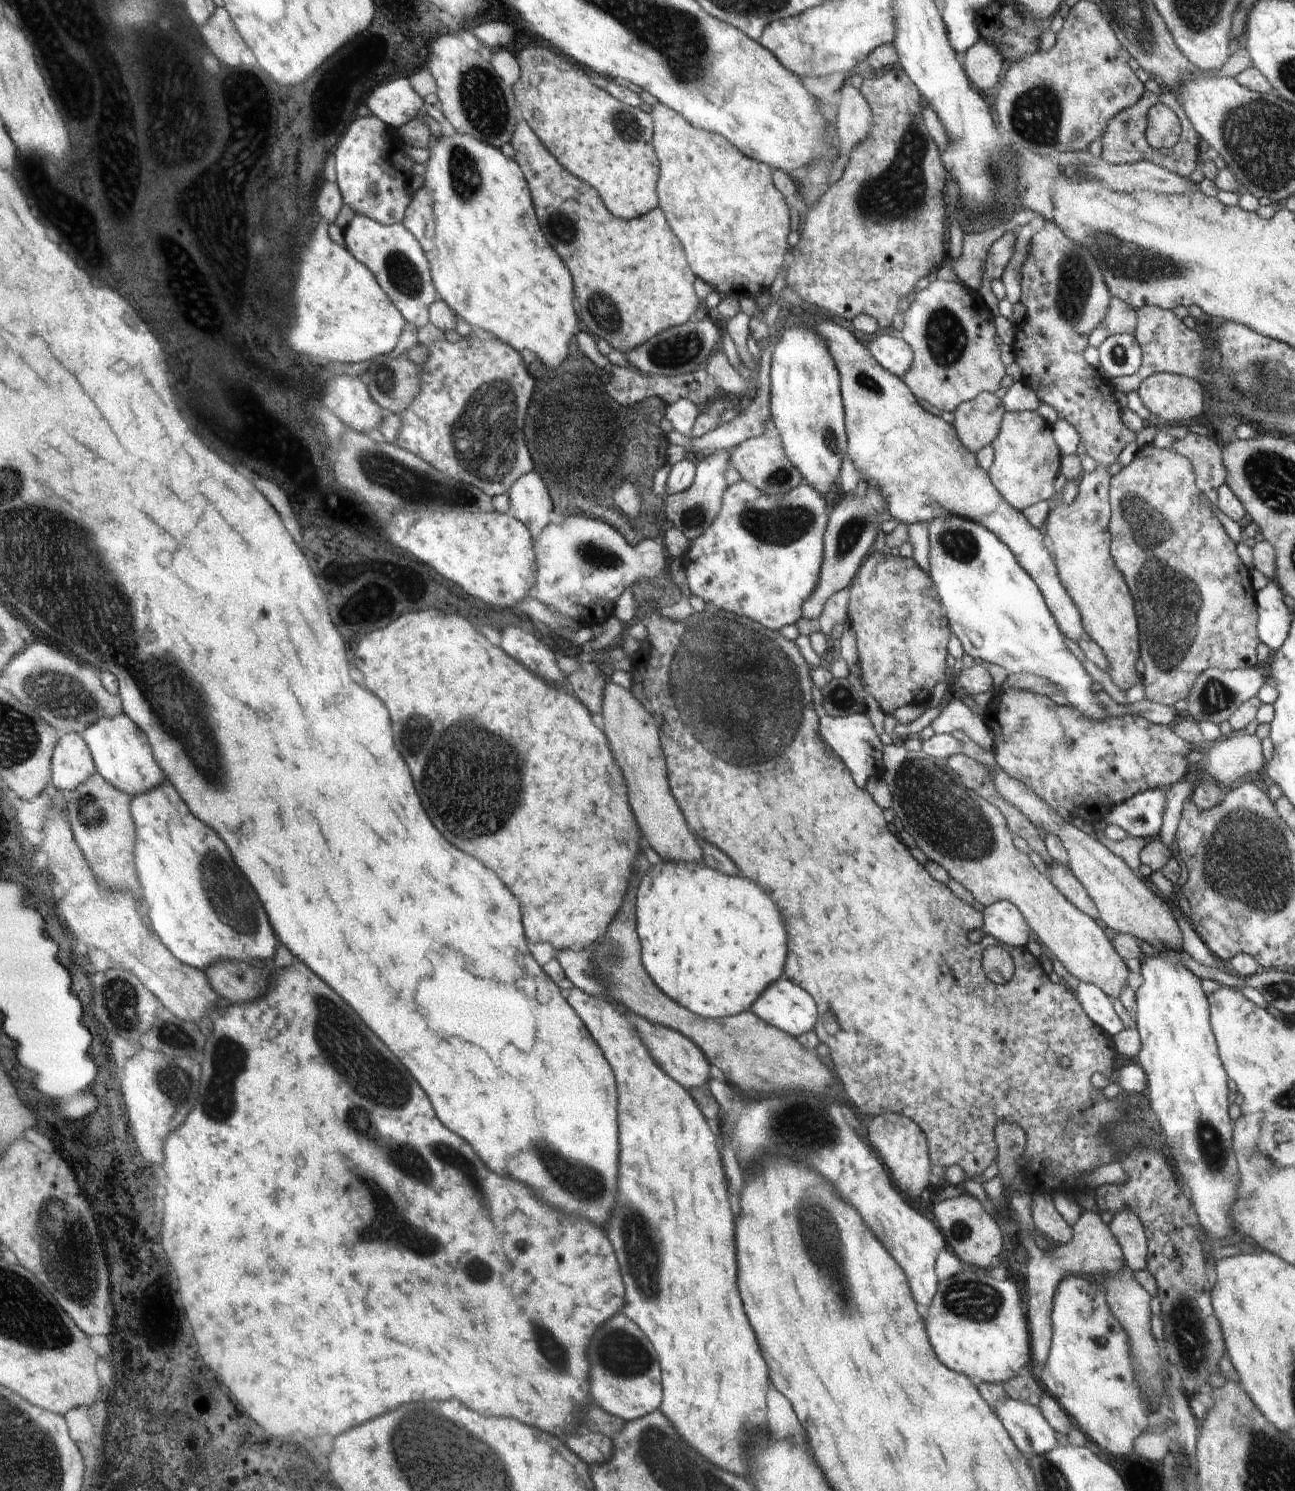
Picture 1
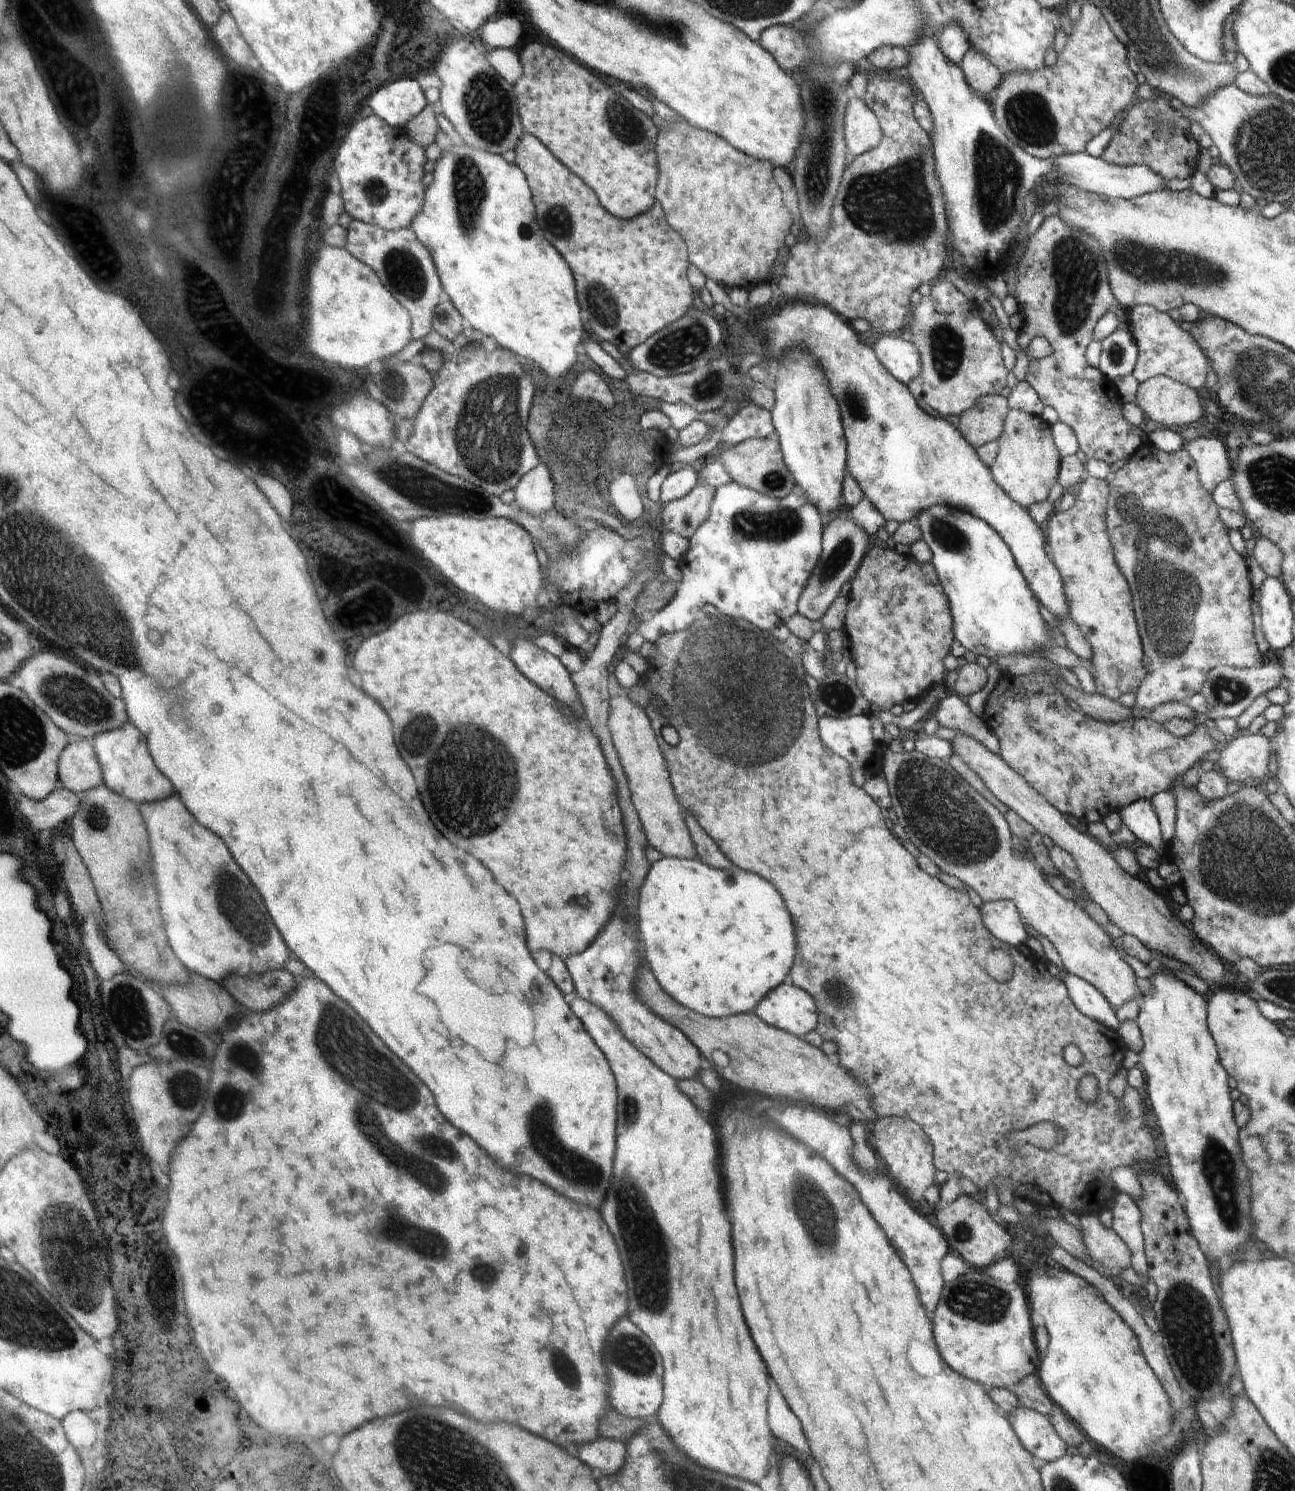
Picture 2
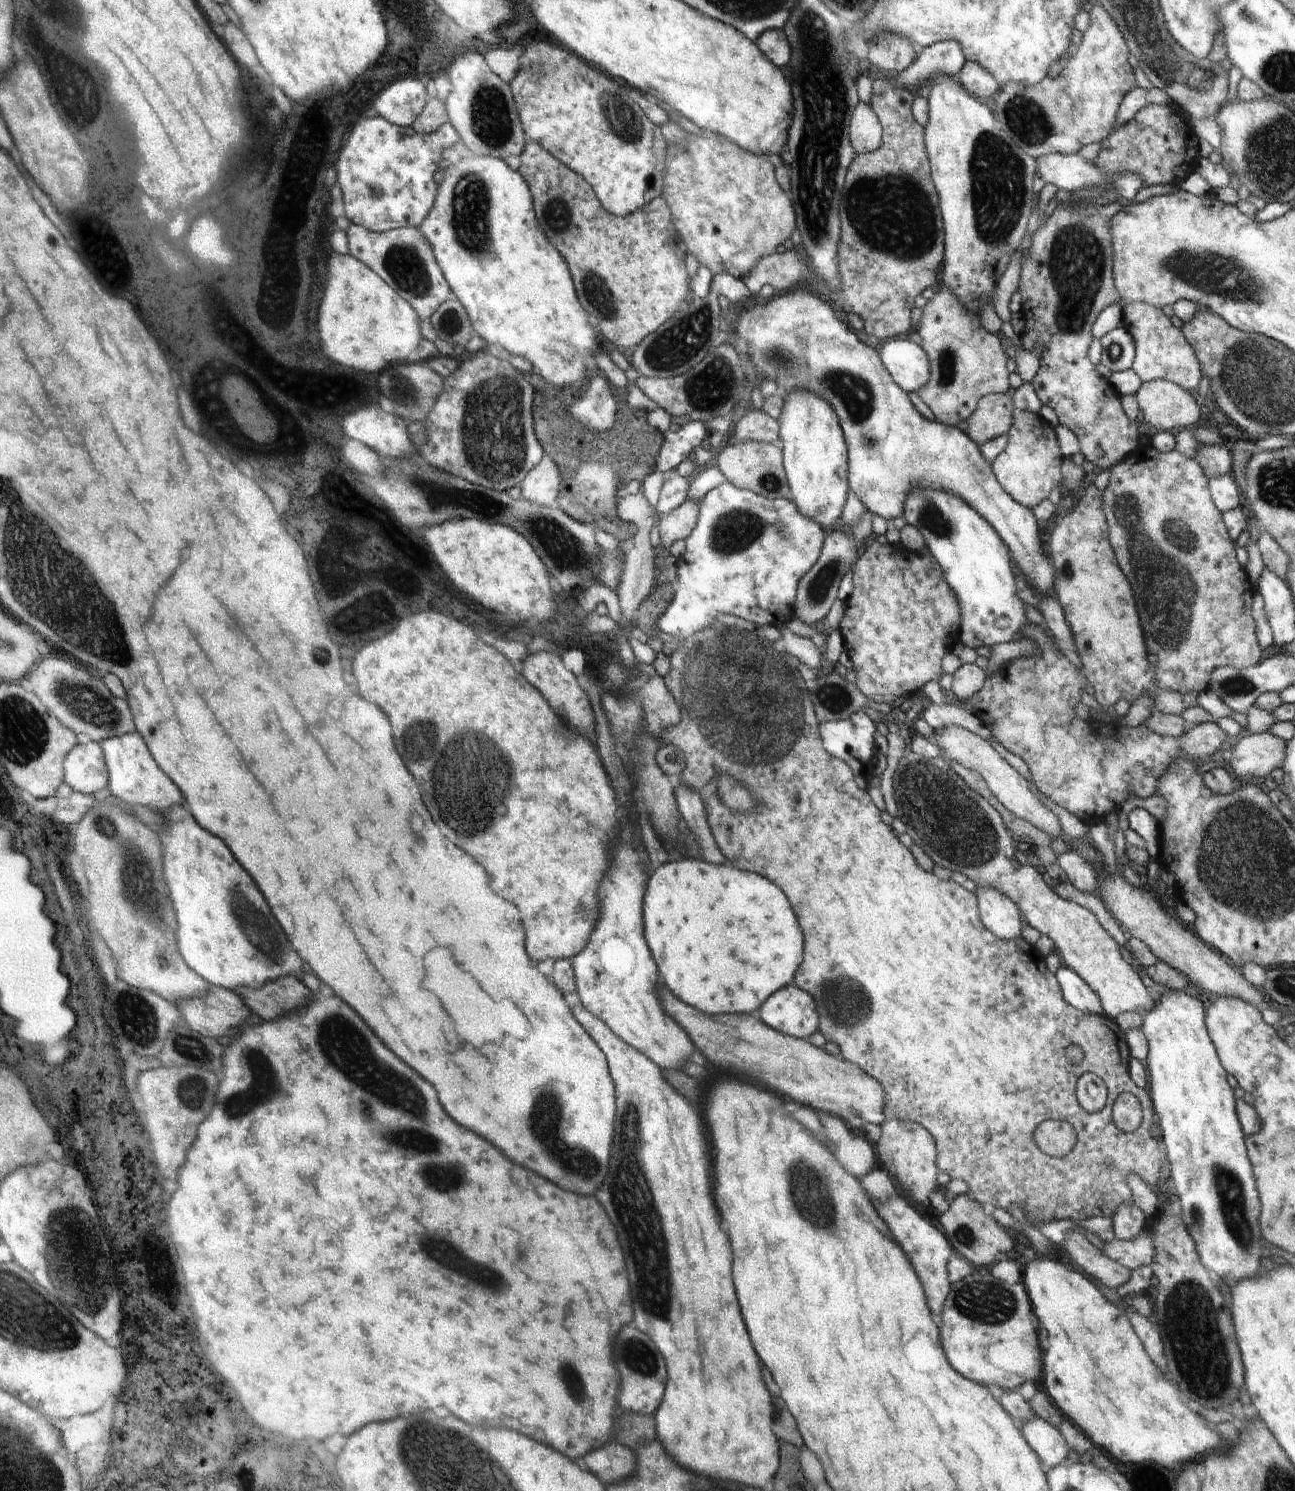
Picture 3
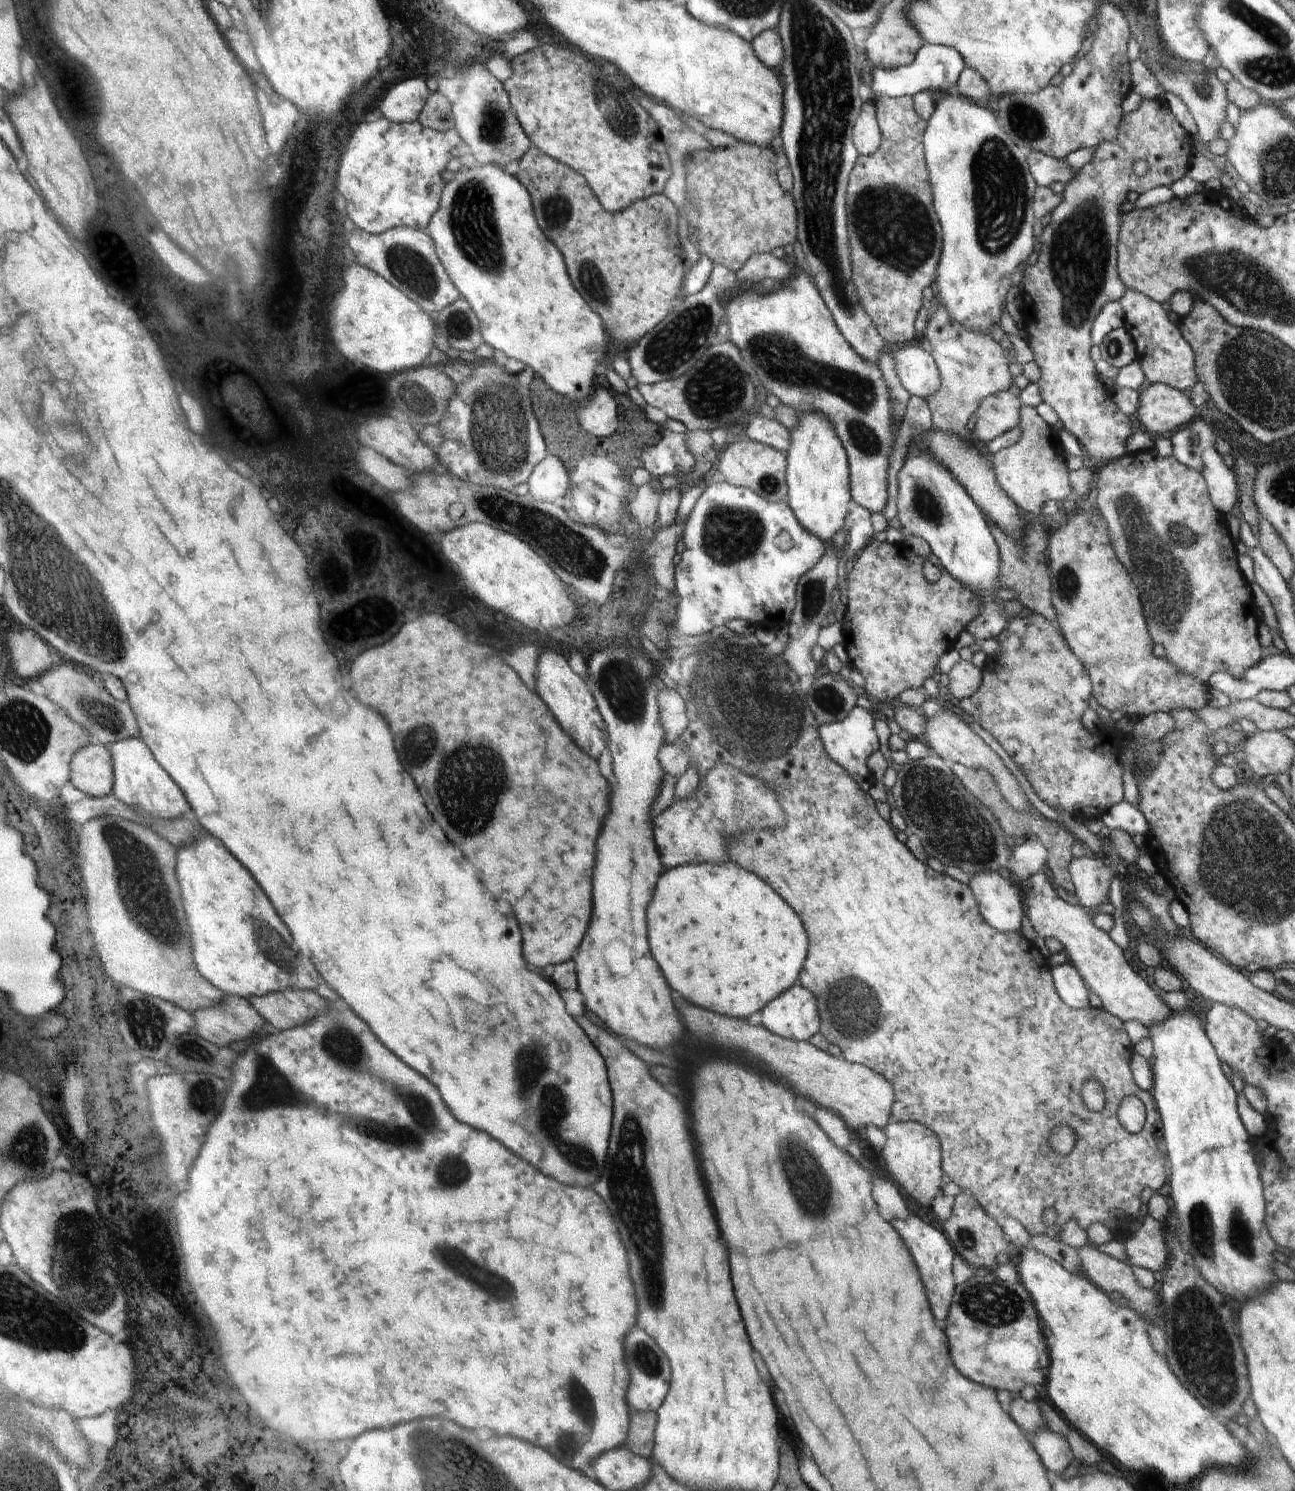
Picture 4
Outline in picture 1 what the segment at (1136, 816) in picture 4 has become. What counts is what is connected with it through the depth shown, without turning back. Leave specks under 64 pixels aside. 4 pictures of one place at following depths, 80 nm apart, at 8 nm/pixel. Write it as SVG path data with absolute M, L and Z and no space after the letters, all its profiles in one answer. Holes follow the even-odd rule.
M1164 788L1144 790L1121 804L1112 806L1104 822L1122 828L1132 837L1157 839L1161 833L1162 814L1166 806L1164 792L1166 792Z

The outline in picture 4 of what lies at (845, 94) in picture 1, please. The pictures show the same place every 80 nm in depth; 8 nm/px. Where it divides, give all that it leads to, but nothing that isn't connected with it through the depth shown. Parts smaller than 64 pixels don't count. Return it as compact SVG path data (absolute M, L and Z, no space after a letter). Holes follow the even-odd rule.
M867 102L861 108L860 117L857 118L853 130L853 142L860 155L871 155L878 150L881 143L881 130L875 113L875 106Z

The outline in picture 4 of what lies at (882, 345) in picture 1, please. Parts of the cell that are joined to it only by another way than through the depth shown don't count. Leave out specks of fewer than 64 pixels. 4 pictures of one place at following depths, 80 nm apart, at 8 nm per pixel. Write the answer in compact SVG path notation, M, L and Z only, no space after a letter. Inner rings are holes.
M924 344L893 346L888 354L893 356L899 381L911 396L927 399L941 388L936 360Z

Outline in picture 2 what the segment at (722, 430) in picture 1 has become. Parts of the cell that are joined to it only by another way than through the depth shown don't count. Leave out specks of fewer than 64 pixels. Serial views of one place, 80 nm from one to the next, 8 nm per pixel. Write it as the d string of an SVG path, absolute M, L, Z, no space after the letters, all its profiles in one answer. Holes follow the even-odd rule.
M749 404L736 412L724 427L720 442L730 447L750 438L775 437L771 412L756 404Z

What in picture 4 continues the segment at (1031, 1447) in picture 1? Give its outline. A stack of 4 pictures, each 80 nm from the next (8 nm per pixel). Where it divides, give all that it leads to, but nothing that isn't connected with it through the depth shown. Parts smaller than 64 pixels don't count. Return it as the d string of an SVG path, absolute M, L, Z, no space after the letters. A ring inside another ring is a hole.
M1042 1428L1032 1440L1033 1446L1050 1468L1050 1472L1062 1475L1066 1468L1072 1464L1074 1456L1065 1437L1062 1437L1048 1428Z

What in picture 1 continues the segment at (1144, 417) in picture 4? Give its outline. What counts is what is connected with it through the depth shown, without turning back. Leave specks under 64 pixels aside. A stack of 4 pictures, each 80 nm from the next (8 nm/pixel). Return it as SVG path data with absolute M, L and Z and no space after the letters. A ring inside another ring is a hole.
M1155 372L1142 380L1137 390L1138 397L1142 403L1155 417L1162 418L1166 422L1188 422L1204 414L1204 403L1202 387L1200 383L1186 376L1171 374L1169 372Z

